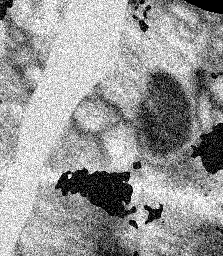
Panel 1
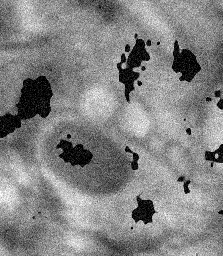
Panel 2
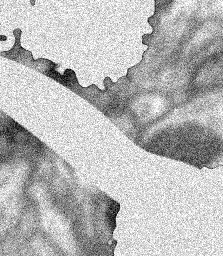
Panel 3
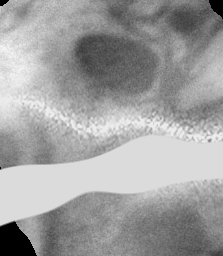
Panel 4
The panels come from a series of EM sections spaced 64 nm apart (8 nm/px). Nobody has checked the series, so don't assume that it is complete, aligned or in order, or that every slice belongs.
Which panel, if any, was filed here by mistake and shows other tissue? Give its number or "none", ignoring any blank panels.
none

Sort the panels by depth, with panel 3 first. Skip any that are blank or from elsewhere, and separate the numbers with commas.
3, 2, 1, 4

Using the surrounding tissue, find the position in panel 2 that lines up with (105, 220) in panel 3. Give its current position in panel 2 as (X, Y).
(61, 120)

